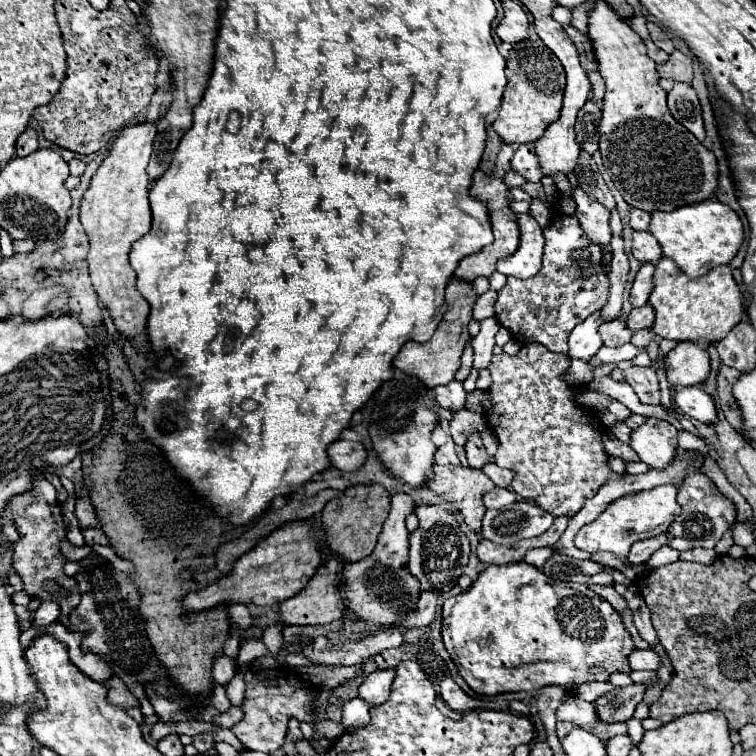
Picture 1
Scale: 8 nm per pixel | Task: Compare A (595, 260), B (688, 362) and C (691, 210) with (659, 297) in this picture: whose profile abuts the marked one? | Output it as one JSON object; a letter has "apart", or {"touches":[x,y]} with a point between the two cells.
{"A":"apart","B":{"touches":[693,341]},"C":{"touches":[689,275]}}

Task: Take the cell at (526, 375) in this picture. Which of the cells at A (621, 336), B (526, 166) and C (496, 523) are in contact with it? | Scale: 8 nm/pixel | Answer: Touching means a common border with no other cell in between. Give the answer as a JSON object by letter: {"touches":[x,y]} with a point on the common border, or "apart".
{"A":"apart","B":"apart","C":{"touches":[540,506]}}

